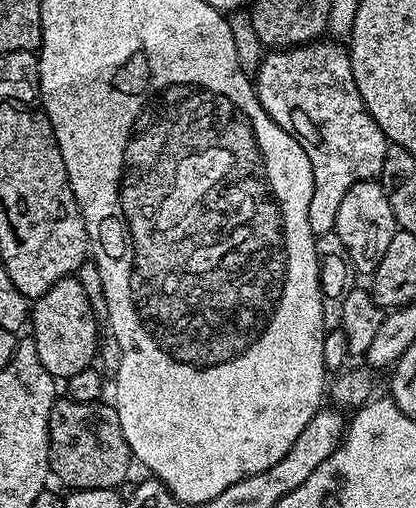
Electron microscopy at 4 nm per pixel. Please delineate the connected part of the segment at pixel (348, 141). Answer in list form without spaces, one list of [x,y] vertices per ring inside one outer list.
[[[323,38],[318,42],[300,44],[298,48],[268,51],[260,62],[258,72],[253,76],[255,92],[263,109],[271,115],[273,122],[277,122],[277,126],[281,126],[281,130],[285,130],[299,143],[305,154],[309,154],[309,162],[313,166],[313,198],[309,198],[309,230],[313,230],[315,237],[334,232],[337,210],[345,194],[349,194],[349,190],[357,182],[375,180],[379,177],[389,147],[386,134],[369,114],[357,90],[357,82],[353,82],[348,49],[344,45],[342,48],[339,44],[342,43]]]

